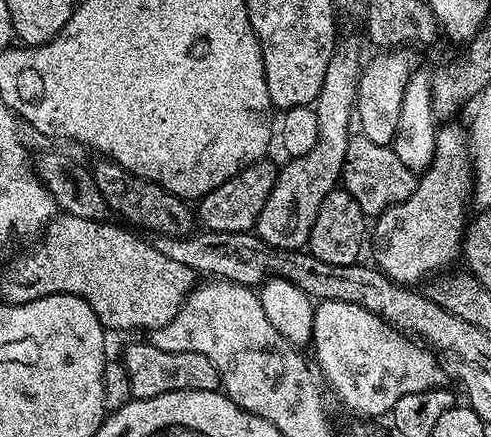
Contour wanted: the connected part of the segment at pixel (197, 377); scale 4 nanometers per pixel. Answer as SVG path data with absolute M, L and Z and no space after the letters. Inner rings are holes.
M150 342L131 344L121 353L125 374L129 374L129 388L136 400L157 398L170 392L217 392L220 391L217 366L196 352L170 352L157 350Z

